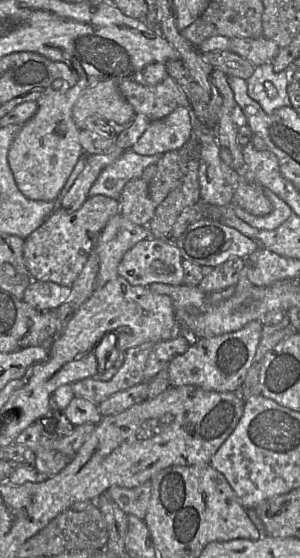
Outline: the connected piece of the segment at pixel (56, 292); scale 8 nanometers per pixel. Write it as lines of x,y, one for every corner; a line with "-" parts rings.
32,280
24,291
23,301
40,312
57,311
70,298
71,293
70,286

